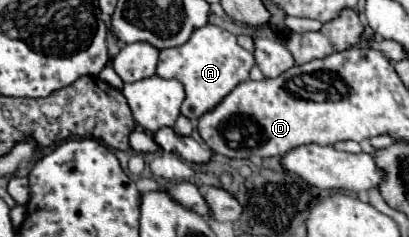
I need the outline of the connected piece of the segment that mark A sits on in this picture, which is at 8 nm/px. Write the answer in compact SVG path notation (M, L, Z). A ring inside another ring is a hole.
M204 25L192 33L192 37L182 45L182 47L172 47L172 49L162 49L160 59L158 59L158 69L156 75L164 79L180 79L180 83L186 89L186 99L182 103L182 115L188 117L190 121L198 121L202 115L212 111L236 85L244 83L250 77L250 69L254 67L254 55L246 49L242 49L236 43L236 37L228 33L226 29L220 29L216 25Z

